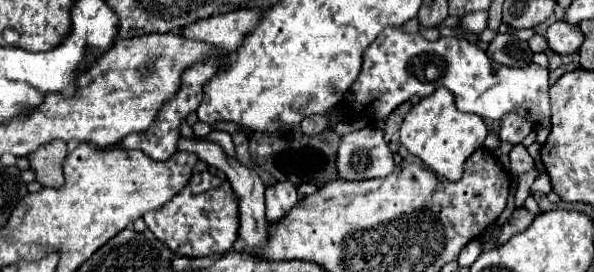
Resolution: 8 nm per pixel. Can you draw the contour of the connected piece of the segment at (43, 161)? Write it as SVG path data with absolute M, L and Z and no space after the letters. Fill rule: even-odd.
M51 141L47 145L41 145L35 153L29 155L31 159L31 169L37 173L37 181L43 187L61 187L65 177L63 177L63 163L67 159L67 143L65 141Z

